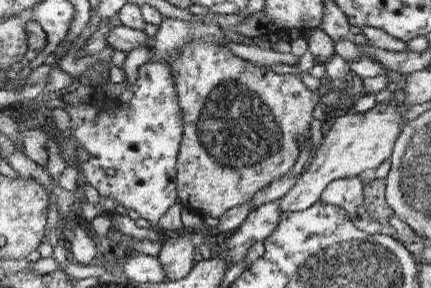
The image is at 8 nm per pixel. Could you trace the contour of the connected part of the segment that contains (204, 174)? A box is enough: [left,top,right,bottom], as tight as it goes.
[164,42,320,218]

